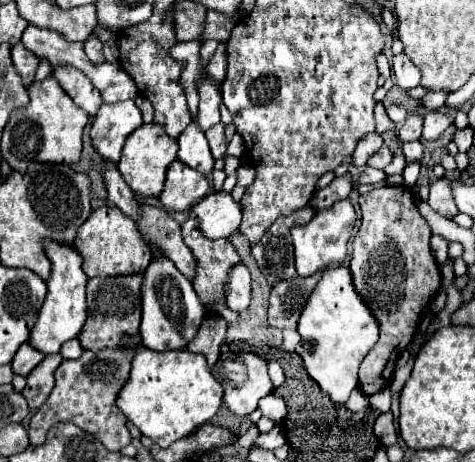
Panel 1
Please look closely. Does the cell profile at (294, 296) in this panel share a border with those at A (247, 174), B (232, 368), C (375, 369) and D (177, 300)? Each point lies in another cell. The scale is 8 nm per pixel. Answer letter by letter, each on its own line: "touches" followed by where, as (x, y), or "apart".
A: apart
B: apart
C: apart
D: apart

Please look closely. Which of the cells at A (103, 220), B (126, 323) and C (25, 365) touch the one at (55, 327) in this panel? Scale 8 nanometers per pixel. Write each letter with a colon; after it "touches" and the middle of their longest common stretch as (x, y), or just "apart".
A: touches (82, 261)
B: touches (87, 308)
C: touches (36, 348)

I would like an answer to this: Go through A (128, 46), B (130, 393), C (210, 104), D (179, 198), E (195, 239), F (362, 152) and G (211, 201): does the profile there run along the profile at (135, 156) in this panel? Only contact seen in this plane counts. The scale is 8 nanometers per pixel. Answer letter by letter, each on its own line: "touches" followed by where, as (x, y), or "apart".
A: touches (164, 129)
B: apart
C: apart
D: touches (165, 176)
E: apart
F: apart
G: apart

